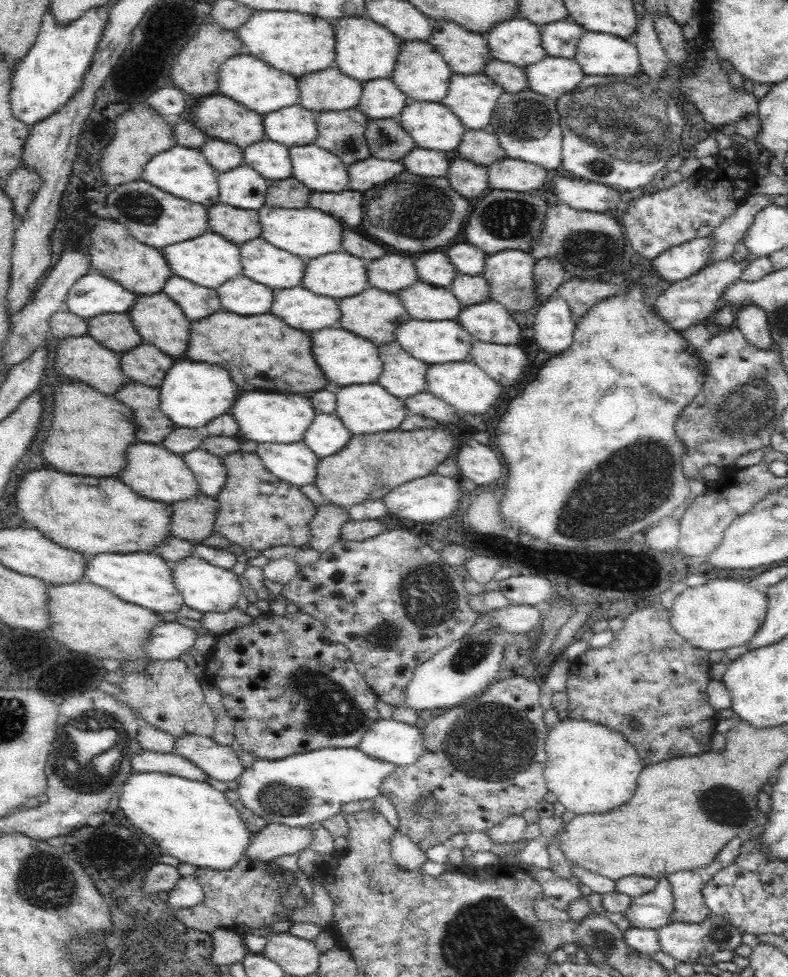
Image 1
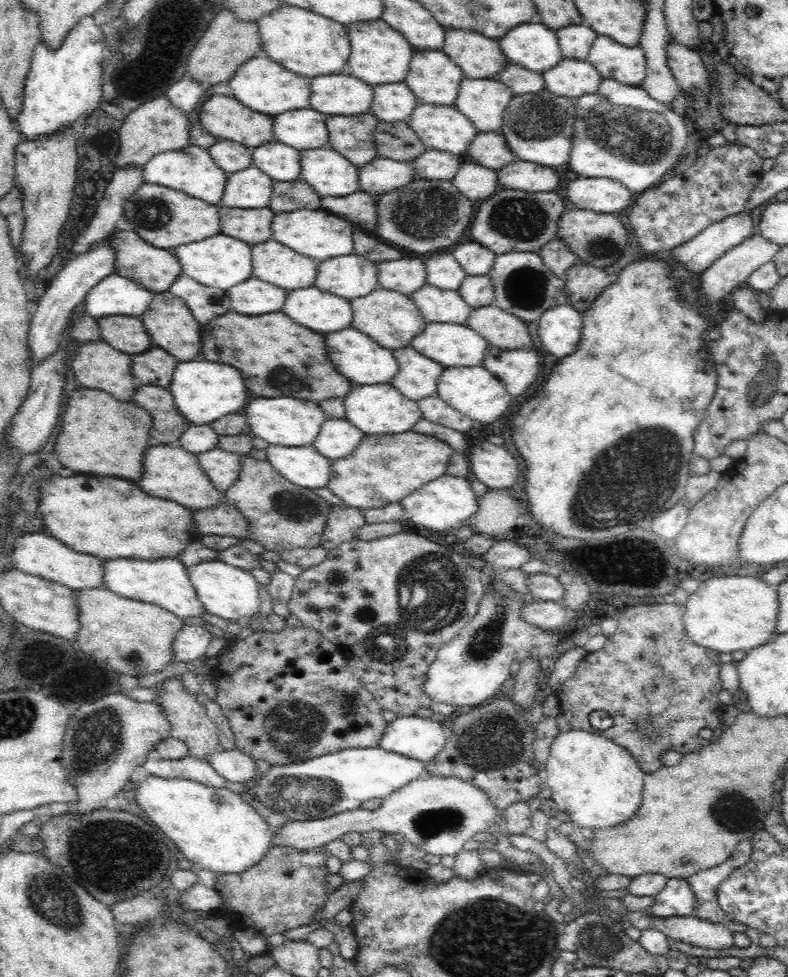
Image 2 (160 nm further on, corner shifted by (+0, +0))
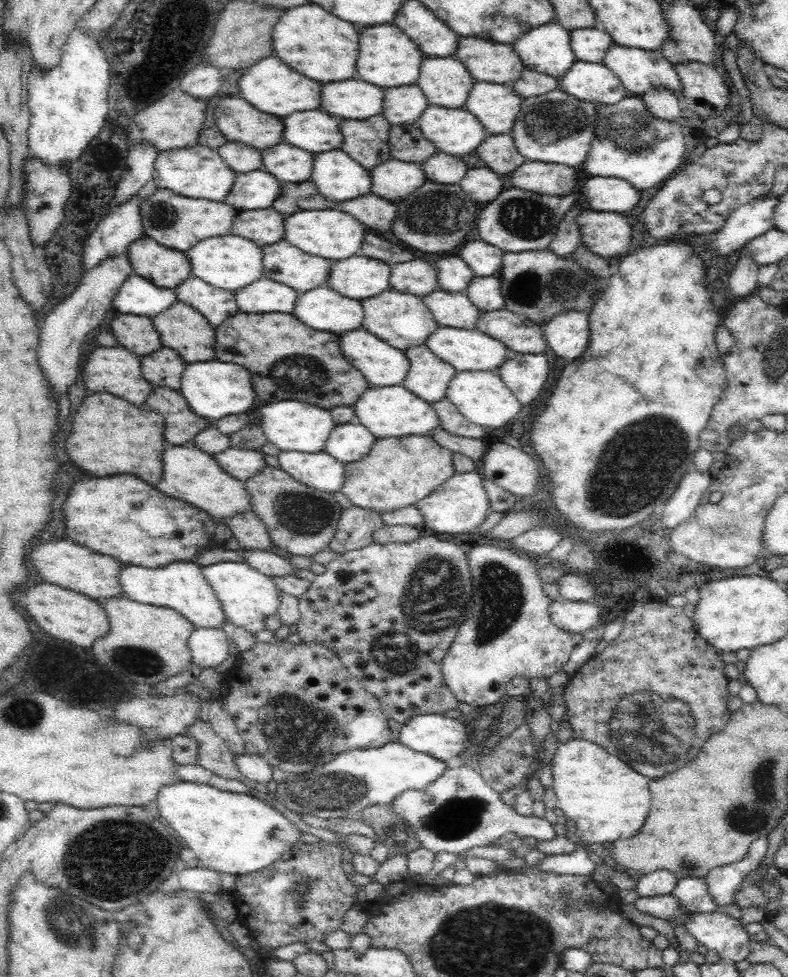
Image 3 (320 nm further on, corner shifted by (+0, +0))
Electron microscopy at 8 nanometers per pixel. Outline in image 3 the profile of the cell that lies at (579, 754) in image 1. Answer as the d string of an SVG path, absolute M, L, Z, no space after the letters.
M571 738L566 743L558 745L551 770L553 774L553 790L557 796L560 810L563 810L568 832L581 837L584 845L608 844L616 840L625 840L636 836L636 832L644 826L644 820L650 812L650 790L648 778L638 774L631 766L624 764L619 757L609 753L593 741Z

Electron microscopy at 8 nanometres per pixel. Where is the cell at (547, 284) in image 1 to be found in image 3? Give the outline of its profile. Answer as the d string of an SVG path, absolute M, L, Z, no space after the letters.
M576 199L560 221L556 236L549 244L549 249L558 256L569 256L581 243L581 230L576 219L582 210L585 210L584 206Z

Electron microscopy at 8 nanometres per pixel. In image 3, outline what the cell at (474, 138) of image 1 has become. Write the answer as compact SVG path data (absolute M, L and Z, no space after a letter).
M508 133L486 136L476 152L496 175L511 174L524 164L524 156L520 156L512 135Z

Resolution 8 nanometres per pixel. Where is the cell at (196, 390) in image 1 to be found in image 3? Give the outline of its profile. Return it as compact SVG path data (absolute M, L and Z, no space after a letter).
M198 361L198 364L186 364L186 370L181 376L179 392L188 402L188 406L203 419L218 422L230 415L245 413L254 404L254 390L250 372L240 368L238 364L226 362Z

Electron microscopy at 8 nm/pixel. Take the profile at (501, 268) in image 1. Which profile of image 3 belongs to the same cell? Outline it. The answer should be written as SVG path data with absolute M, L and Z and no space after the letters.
M549 248L541 251L524 251L514 253L504 253L502 257L501 270L497 273L501 280L501 291L505 300L505 308L527 320L536 323L547 323L552 320L557 313L566 311L584 311L589 313L593 304L600 298L603 291L602 286L607 282L602 282L602 278L594 276L589 270L580 266L569 256L558 256Z

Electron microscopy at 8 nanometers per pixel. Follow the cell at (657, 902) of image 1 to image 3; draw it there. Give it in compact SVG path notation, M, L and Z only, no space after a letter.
M704 877L680 879L672 894L688 913L714 913L722 910L713 903Z

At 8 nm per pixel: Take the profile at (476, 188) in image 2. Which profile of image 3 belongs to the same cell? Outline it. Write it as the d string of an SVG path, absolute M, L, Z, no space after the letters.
M488 167L469 169L460 182L463 191L478 204L486 204L496 200L504 191L504 183L500 175L496 175Z

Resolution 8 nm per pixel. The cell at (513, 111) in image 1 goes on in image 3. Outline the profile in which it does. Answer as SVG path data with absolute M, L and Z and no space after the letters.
M560 88L540 96L522 98L510 134L517 150L528 161L574 167L583 164L597 126L596 103L569 95Z

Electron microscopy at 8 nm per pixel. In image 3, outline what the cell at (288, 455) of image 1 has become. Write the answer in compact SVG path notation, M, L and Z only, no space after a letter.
M325 451L317 453L281 452L278 455L281 469L294 480L334 494L341 490L345 481L345 464Z

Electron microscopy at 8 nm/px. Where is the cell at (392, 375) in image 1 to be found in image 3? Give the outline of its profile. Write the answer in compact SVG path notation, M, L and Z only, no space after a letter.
M426 345L407 348L405 354L409 372L403 386L426 402L437 403L446 399L448 386L457 371L433 355Z

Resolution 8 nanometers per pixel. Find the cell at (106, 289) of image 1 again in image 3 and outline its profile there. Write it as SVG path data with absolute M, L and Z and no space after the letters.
M132 273L117 290L111 303L117 313L152 318L178 301L175 289L157 287L143 276Z

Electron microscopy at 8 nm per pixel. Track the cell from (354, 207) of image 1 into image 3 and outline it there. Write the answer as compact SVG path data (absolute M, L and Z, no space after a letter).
M374 193L338 204L328 201L327 205L328 209L347 212L373 232L391 230L393 220L397 215L395 203L381 196L376 196Z

